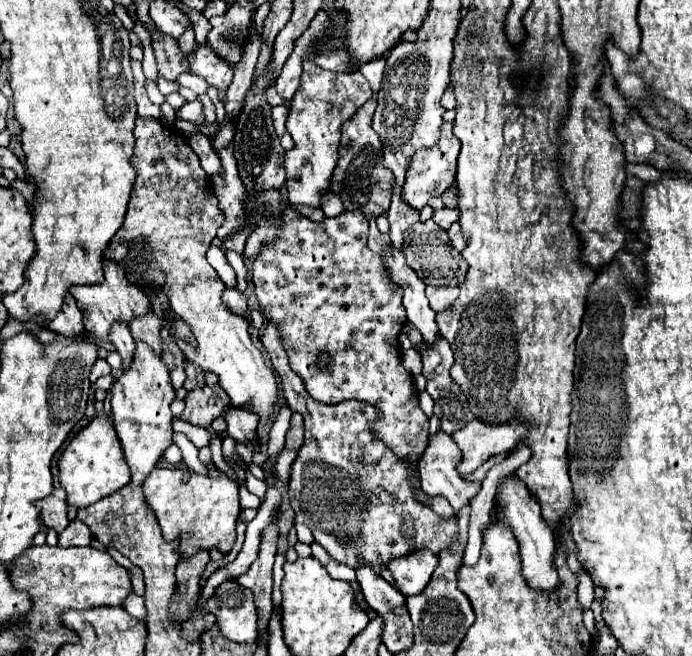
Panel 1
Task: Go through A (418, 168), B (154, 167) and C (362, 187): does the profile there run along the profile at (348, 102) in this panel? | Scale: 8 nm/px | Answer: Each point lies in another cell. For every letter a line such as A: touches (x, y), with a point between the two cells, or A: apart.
A: apart
B: apart
C: touches (356, 112)

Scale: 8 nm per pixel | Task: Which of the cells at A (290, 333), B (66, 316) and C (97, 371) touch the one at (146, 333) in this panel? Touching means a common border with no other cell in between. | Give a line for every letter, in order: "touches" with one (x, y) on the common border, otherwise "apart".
A: apart
B: apart
C: apart

